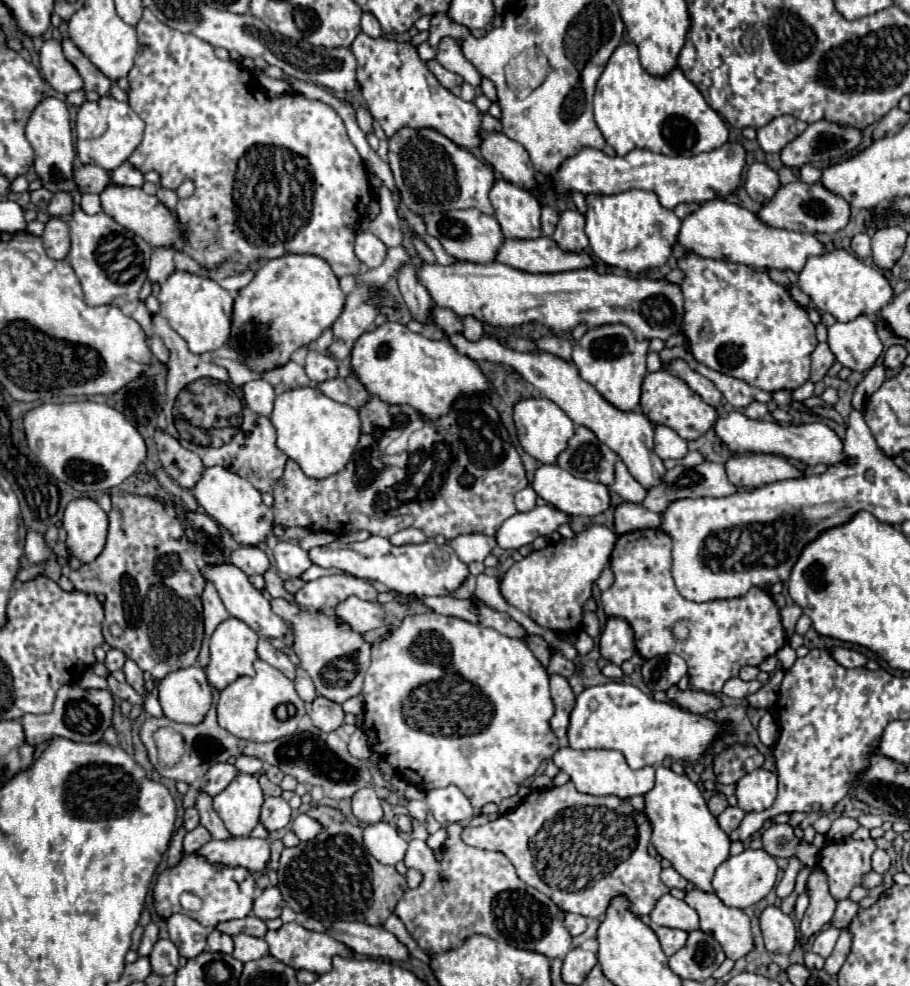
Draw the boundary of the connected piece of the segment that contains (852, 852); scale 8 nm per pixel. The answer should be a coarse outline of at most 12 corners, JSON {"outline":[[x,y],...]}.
{"outline":[[827,841],[815,865],[835,901],[873,869],[875,841]]}

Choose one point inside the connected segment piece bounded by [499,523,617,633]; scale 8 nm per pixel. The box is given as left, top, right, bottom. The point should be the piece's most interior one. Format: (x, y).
(551, 585)

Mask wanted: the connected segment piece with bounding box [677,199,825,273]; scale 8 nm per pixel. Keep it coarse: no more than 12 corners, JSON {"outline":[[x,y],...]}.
{"outline":[[707,201],[681,223],[689,251],[801,273],[825,255],[811,233],[765,227]]}

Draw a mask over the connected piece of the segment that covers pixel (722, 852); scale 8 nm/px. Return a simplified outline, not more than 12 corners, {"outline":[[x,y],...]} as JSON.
{"outline":[[687,775],[645,795],[657,853],[713,893],[729,837]]}

